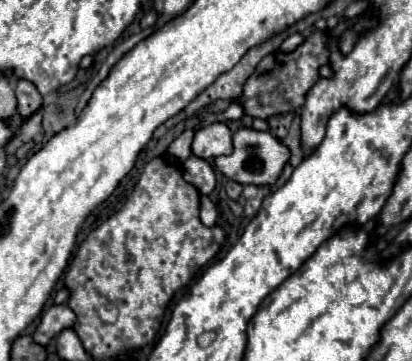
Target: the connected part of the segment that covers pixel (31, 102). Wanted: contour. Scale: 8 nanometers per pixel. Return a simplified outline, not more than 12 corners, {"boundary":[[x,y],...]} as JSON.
{"boundary":[[18,80],[16,98],[22,118],[42,108],[38,88]]}

